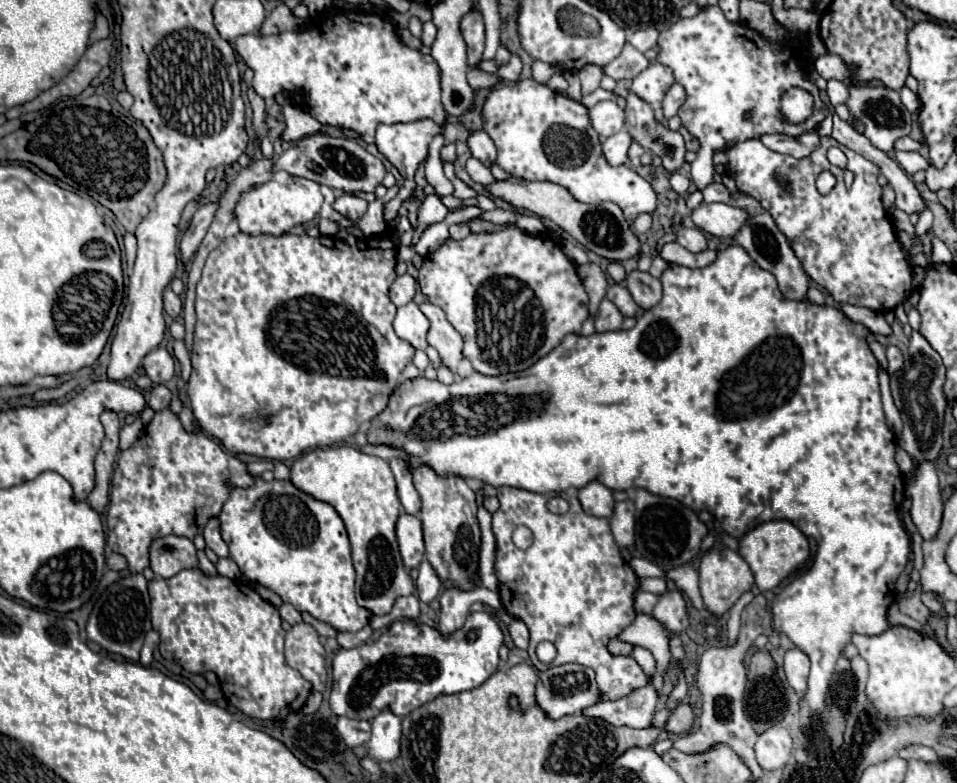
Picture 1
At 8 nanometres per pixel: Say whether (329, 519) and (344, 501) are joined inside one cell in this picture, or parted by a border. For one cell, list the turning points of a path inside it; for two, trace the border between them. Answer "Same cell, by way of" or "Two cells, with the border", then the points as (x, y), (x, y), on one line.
Two cells, with the border (289, 480), (298, 489), (332, 505), (338, 511), (338, 515), (342, 517), (351, 543), (351, 556), (355, 569), (355, 595)

